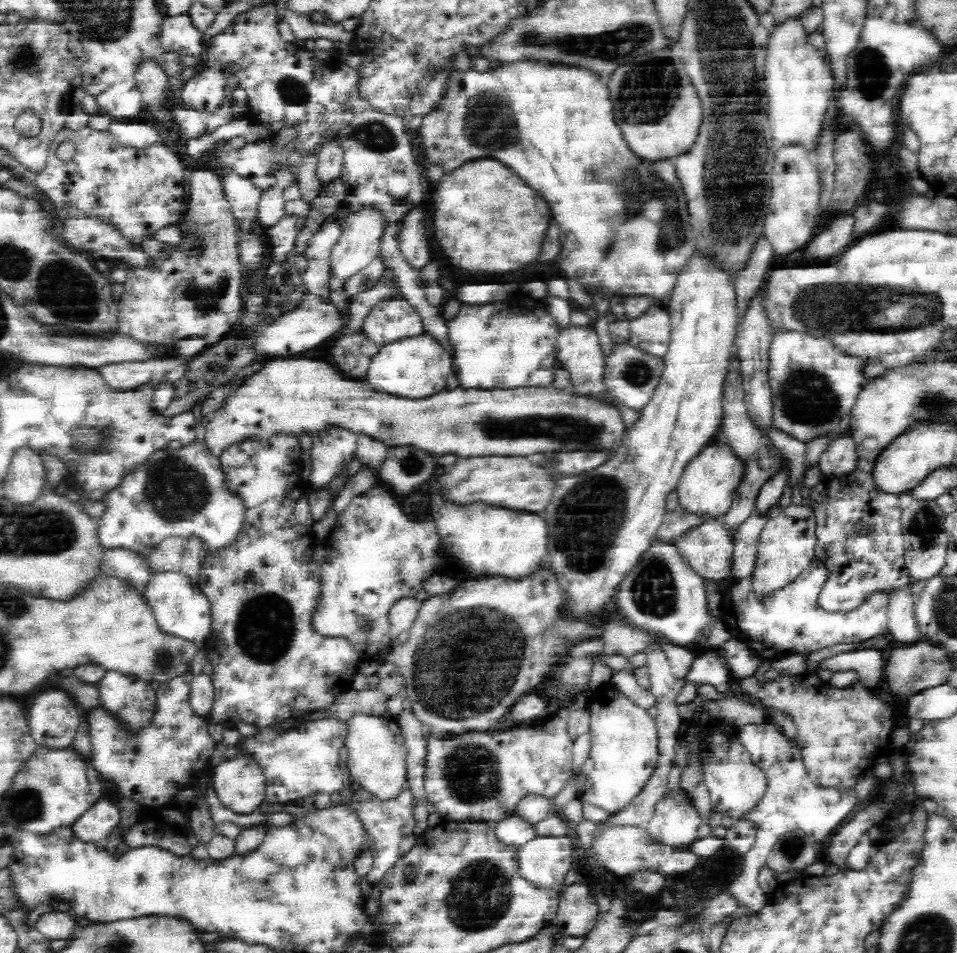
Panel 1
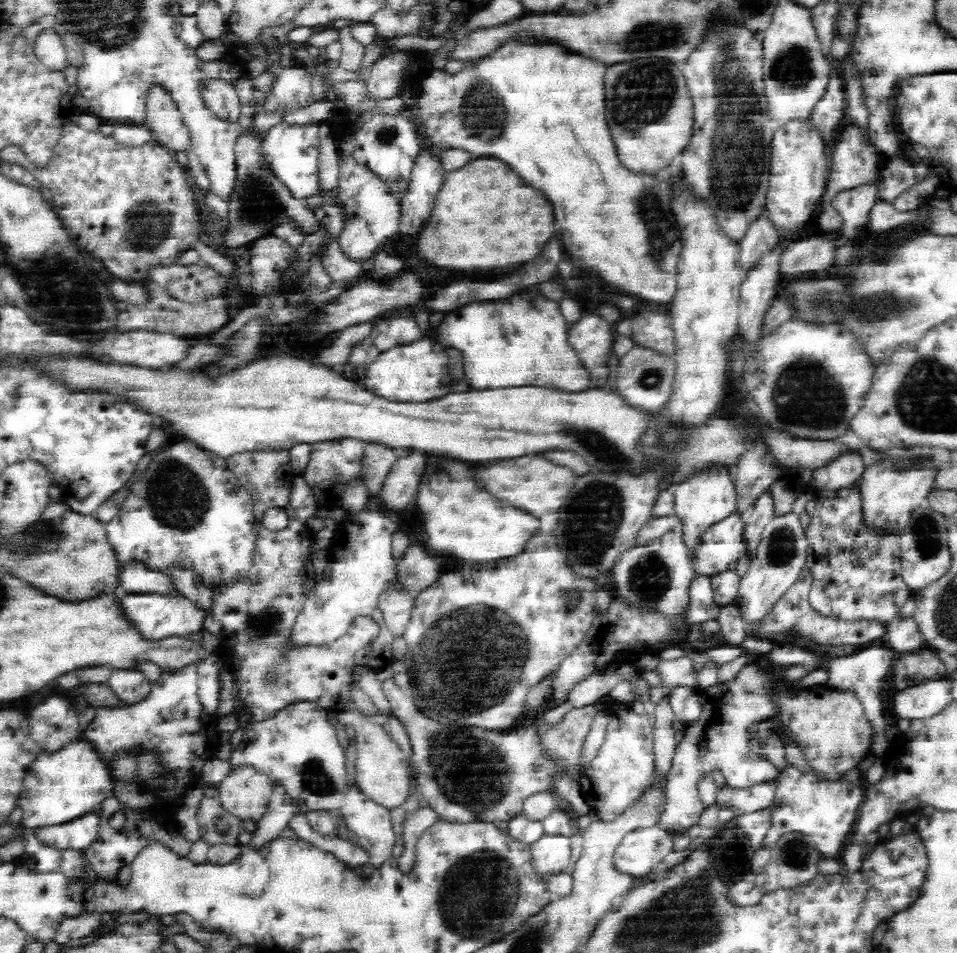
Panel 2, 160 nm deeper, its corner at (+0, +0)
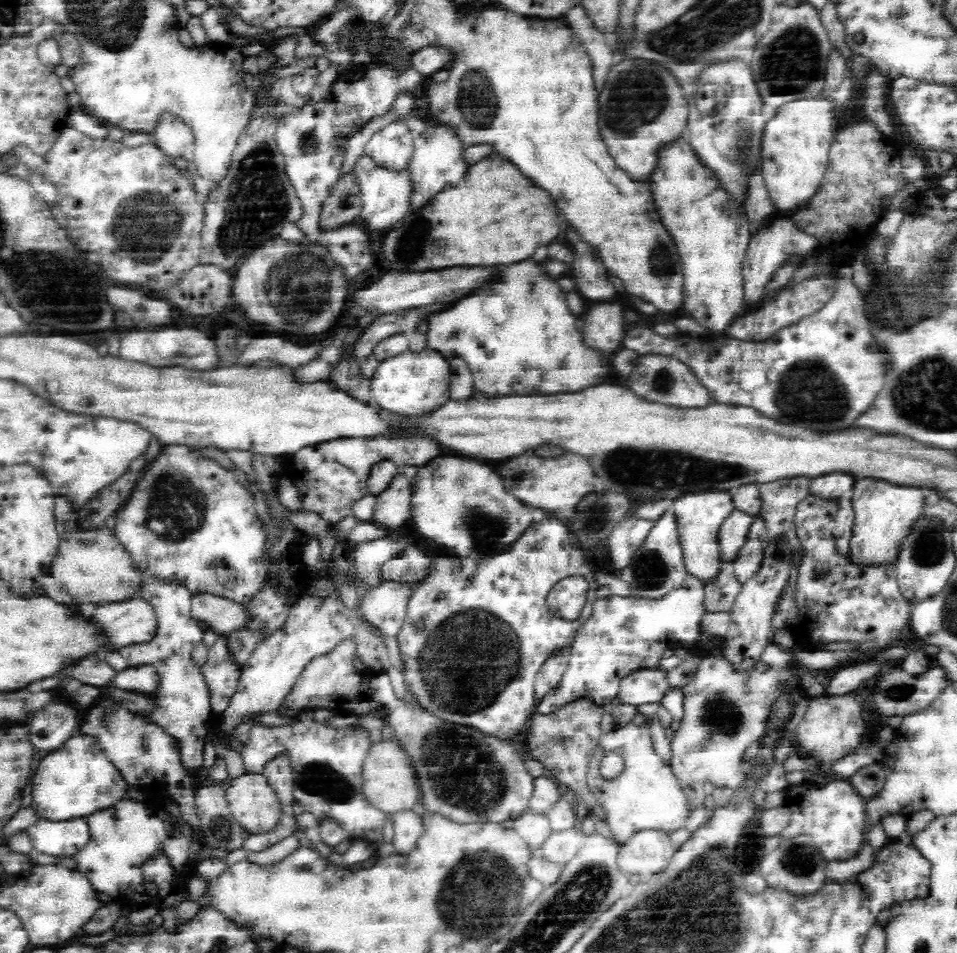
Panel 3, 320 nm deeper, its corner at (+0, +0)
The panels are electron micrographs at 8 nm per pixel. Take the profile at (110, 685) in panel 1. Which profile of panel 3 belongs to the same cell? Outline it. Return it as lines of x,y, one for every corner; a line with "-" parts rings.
152,665
127,667
118,671
110,684
128,692
148,696
157,687
157,670

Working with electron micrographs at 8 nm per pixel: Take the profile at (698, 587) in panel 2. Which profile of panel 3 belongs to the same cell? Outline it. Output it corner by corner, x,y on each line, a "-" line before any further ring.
689,575
678,590
666,594
658,600
611,595
597,599
593,604
591,617
578,629
573,646
570,649
568,664
560,682
544,698
537,702
535,712
552,714
566,704
580,698
590,698
598,705
606,705
617,696
619,684
631,672
638,669
656,669
664,652
672,649
673,641
694,642
698,640
701,631
700,620
706,614
704,605
704,588
706,582

